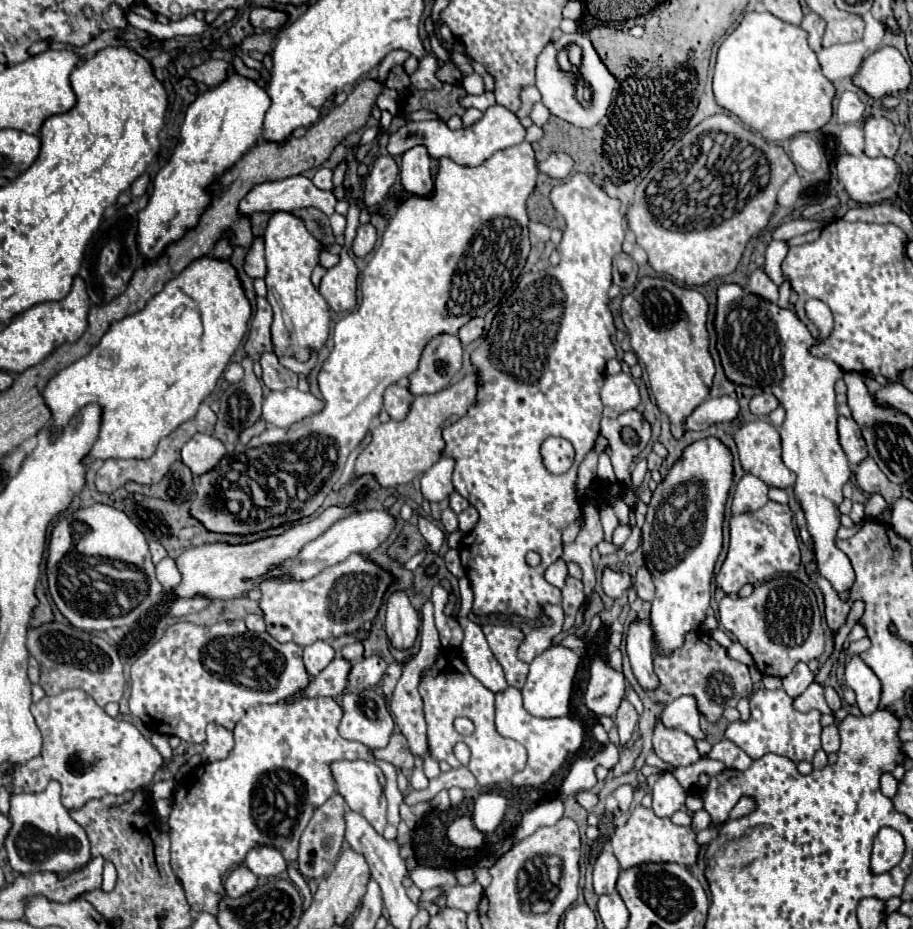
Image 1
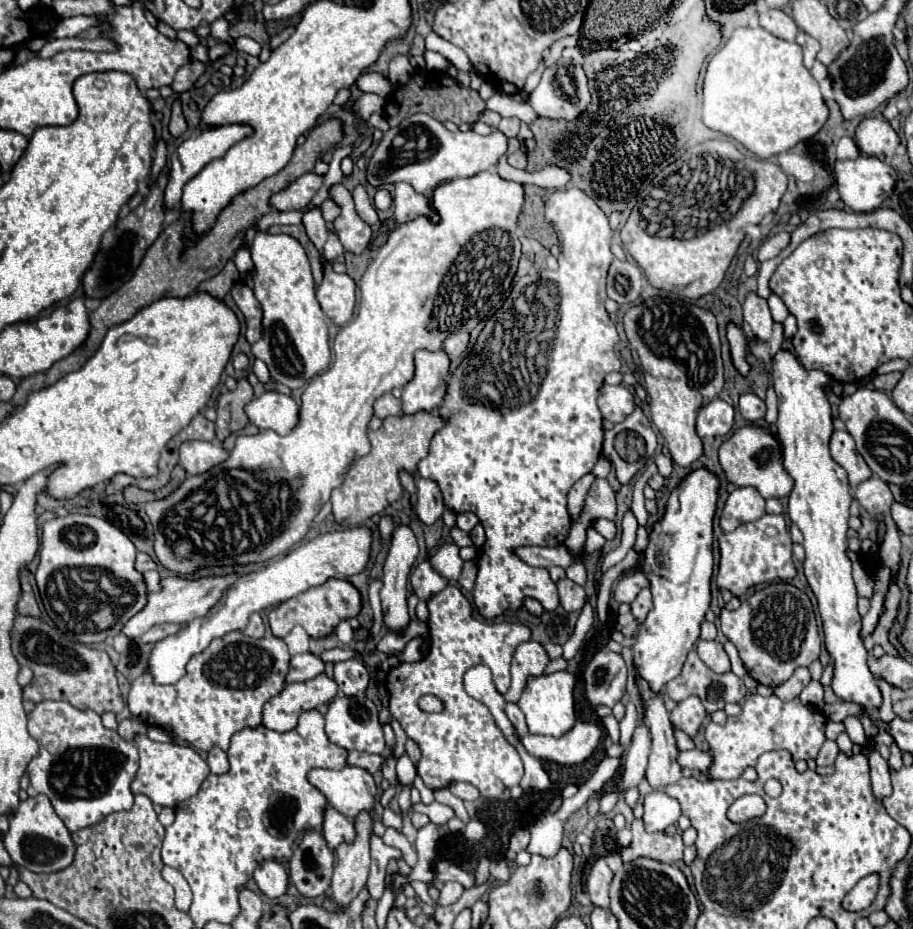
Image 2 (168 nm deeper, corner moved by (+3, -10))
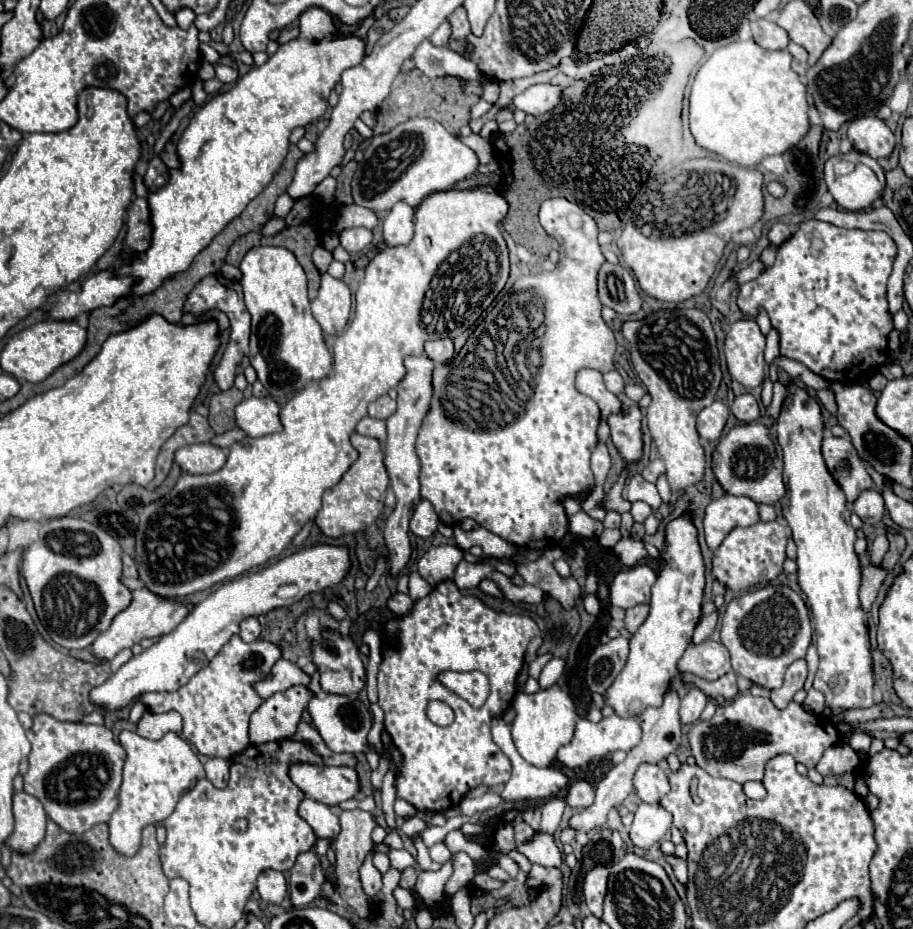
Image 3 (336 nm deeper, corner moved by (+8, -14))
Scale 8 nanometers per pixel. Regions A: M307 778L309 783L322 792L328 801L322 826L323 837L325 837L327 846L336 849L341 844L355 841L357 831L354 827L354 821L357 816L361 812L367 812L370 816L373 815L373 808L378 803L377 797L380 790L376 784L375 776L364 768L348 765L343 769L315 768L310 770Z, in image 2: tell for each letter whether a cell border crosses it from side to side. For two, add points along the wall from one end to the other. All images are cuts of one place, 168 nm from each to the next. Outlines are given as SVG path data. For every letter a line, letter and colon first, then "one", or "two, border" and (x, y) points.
A: two, border (328, 805), (330, 804), (339, 812), (354, 820)

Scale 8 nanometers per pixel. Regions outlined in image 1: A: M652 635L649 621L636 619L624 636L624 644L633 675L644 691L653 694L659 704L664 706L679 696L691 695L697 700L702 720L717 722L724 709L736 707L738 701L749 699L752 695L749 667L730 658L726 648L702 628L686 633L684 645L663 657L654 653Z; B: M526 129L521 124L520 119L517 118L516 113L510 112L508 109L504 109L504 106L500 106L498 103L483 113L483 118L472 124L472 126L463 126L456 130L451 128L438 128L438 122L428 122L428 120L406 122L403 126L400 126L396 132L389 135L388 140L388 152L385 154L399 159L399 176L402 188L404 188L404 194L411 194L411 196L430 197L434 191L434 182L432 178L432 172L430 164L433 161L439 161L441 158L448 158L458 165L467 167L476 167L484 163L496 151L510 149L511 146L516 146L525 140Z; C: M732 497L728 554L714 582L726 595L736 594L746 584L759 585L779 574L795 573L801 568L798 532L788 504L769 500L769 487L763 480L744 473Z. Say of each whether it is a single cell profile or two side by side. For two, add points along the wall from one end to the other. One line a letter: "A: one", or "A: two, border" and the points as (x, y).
A: two, border (654, 653), (652, 655), (652, 667), (659, 680), (659, 686), (652, 693)
B: two, border (399, 159), (410, 148), (415, 145), (421, 145), (432, 161)
C: two, border (769, 500), (758, 509), (732, 515)

